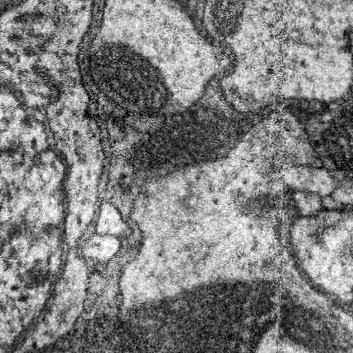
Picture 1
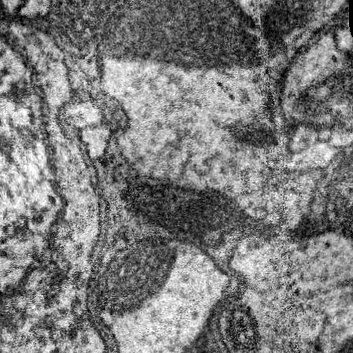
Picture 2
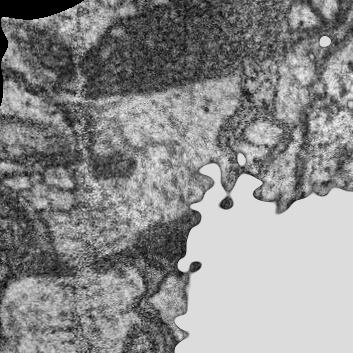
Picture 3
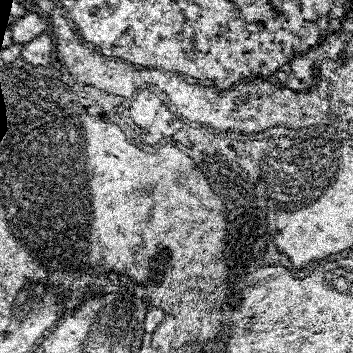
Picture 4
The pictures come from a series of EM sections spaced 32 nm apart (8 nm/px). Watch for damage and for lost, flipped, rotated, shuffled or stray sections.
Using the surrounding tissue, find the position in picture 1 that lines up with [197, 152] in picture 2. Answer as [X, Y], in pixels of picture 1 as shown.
[202, 193]

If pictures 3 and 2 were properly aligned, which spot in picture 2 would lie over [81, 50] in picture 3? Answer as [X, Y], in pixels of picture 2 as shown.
[255, 15]

